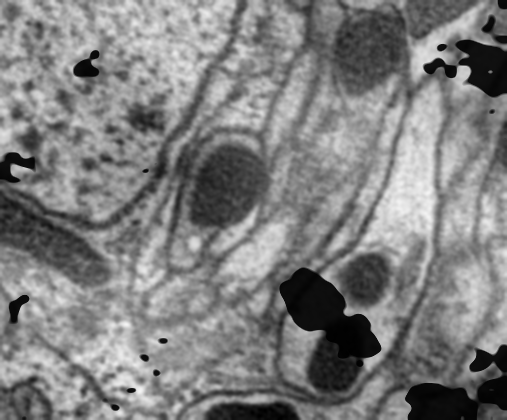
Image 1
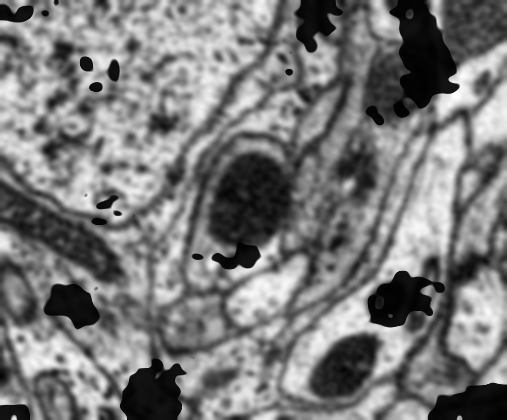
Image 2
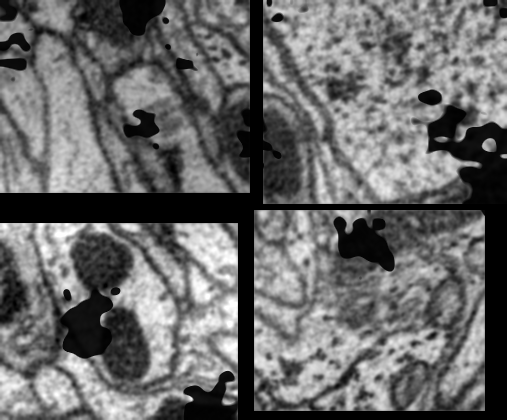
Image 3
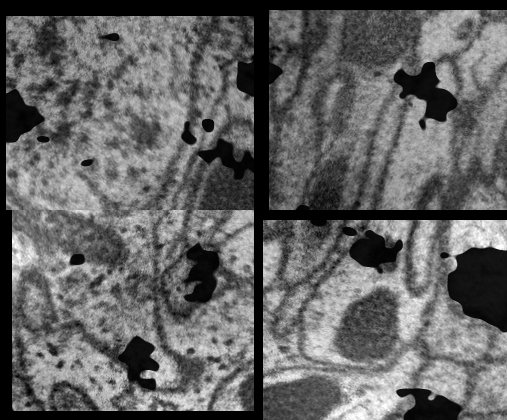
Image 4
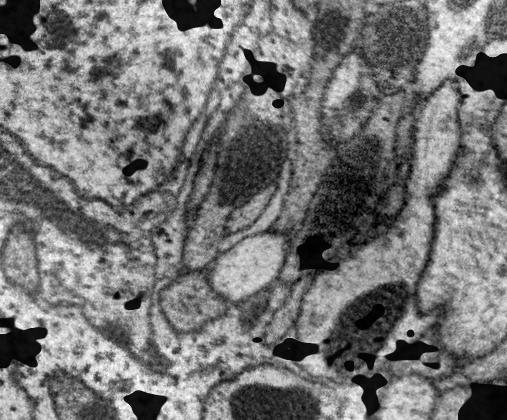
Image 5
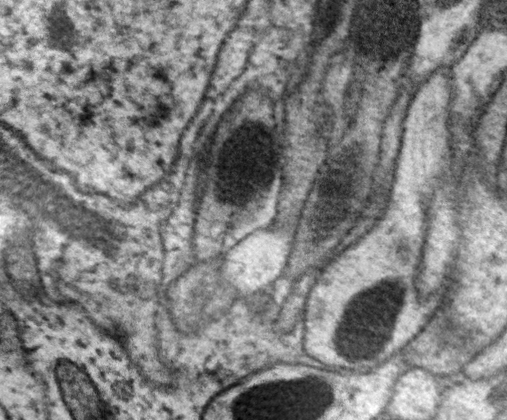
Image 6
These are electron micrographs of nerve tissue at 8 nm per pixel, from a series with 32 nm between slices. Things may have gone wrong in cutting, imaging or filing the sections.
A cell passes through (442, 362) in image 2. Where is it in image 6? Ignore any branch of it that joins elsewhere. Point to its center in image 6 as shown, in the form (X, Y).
(431, 351)

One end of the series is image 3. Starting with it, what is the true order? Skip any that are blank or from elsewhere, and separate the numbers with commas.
3, 1, 2, 4, 6, 5

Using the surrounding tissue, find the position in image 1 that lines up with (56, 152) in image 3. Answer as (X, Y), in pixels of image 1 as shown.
(426, 195)

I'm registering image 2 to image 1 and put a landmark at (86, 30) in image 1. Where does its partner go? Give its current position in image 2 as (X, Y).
(115, 41)

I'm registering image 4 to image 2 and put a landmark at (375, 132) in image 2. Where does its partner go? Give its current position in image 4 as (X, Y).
(354, 81)

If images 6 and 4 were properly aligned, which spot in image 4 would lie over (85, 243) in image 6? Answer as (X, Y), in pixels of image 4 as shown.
(90, 256)

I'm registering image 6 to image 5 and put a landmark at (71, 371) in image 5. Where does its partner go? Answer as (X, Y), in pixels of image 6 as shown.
(76, 361)

